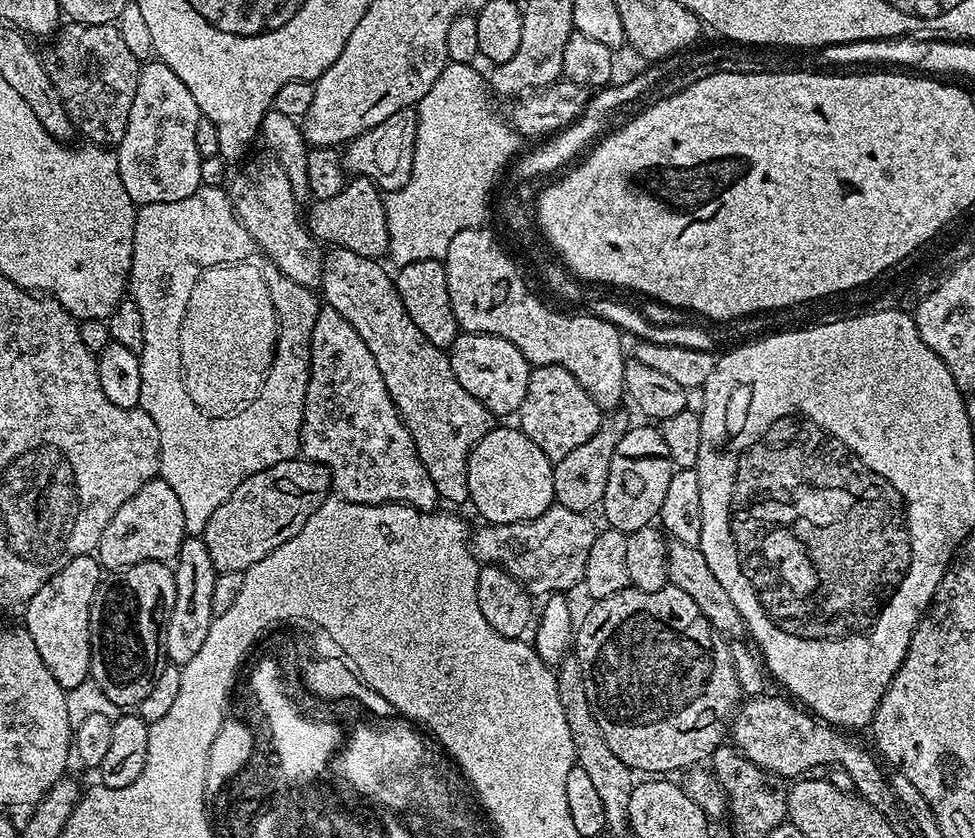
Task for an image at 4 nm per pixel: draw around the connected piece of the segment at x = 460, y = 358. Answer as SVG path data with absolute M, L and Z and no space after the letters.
M465 332L457 335L448 352L448 361L454 370L454 378L462 382L462 390L482 402L492 411L493 417L519 413L522 398L526 398L526 386L530 365L528 360L506 338L481 332Z

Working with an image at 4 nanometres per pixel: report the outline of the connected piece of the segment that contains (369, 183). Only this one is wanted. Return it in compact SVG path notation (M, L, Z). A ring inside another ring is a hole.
M356 176L345 183L343 190L334 194L334 198L325 200L312 200L310 206L312 209L306 217L306 225L311 236L314 239L323 242L332 248L345 248L354 250L354 254L371 256L373 258L383 257L388 251L388 219L384 209L384 199L381 189L377 188L373 180L367 180L365 176Z

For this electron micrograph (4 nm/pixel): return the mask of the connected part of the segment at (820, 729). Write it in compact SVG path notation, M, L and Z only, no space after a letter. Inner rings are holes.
M761 694L745 699L737 707L730 721L730 740L737 751L762 770L783 778L804 778L815 773L812 772L815 768L831 770L839 766L850 774L856 792L868 800L874 810L878 810L893 822L901 819L902 812L895 796L892 795L889 777L885 770L883 772L880 769L881 761L870 748L868 750L854 744L846 737L849 735L843 734L833 725L824 723L811 712L797 706L791 699L783 695L768 695Z

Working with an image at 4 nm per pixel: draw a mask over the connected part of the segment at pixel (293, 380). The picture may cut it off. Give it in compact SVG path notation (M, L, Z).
M201 186L197 192L190 194L190 198L182 198L182 202L154 202L153 204L142 204L136 209L136 221L134 222L134 254L132 255L132 274L130 277L130 299L138 306L139 312L142 314L142 350L140 351L140 369L142 370L142 394L140 395L139 407L146 413L150 414L150 418L154 418L154 426L158 426L158 438L160 439L160 474L159 479L165 480L170 486L170 490L174 490L175 496L178 497L178 503L182 506L182 514L184 515L184 527L188 530L202 530L206 526L206 522L210 522L210 514L214 514L214 510L218 510L218 506L222 506L222 502L226 502L226 498L230 498L230 494L242 482L246 482L246 478L250 478L250 474L258 474L262 470L266 470L270 466L278 466L278 462L286 462L287 460L297 459L300 452L300 431L302 430L302 418L304 417L304 403L306 402L306 386L310 378L310 338L314 330L314 318L318 318L318 310L322 307L321 301L318 299L317 293L311 288L299 285L298 282L292 281L277 270L267 273L267 282L271 288L273 302L276 304L276 314L279 320L279 343L276 346L276 355L273 358L271 366L261 386L260 394L251 404L250 410L237 412L233 416L214 417L204 415L196 408L194 402L191 401L184 385L182 374L182 358L179 357L179 330L182 328L183 314L186 312L187 300L190 298L190 292L194 288L197 273L195 270L203 270L211 265L222 265L232 261L243 261L248 255L247 252L253 250L254 243L252 237L245 230L239 217L236 216L235 210L232 208L232 200L229 193L224 188L206 188Z

